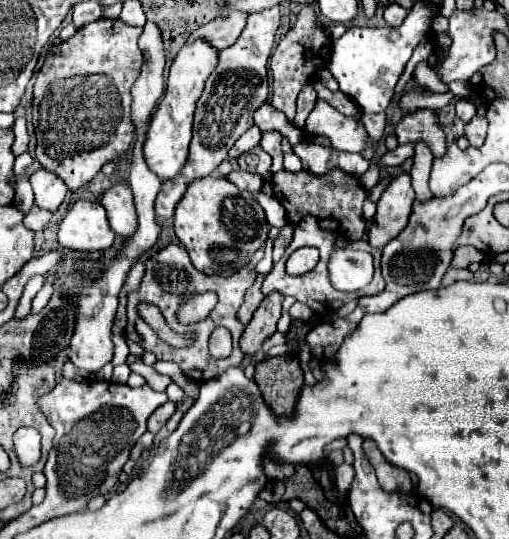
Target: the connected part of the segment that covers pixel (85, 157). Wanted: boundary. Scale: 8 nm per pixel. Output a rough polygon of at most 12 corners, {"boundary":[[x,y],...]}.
{"boundary":[[143,28],[47,52],[35,156],[75,190],[133,140]]}

